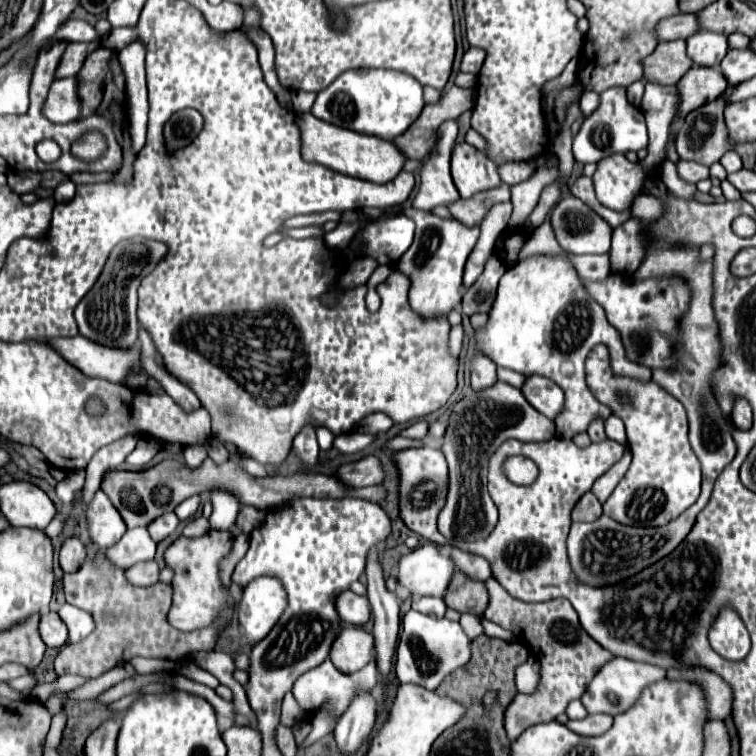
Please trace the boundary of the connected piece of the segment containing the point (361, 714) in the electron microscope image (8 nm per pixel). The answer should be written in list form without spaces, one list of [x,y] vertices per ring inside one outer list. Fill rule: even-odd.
[[[357,693],[351,699],[351,705],[341,715],[335,727],[337,749],[343,755],[351,755],[359,751],[363,741],[369,737],[375,725],[375,709],[377,703],[371,693]]]

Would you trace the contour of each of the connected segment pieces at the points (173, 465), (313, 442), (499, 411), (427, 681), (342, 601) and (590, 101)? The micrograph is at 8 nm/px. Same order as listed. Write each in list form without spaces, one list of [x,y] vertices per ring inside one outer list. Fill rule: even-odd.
[[[207,457],[197,469],[181,463],[179,459],[165,459],[157,463],[155,467],[149,467],[145,471],[107,471],[101,481],[103,493],[111,499],[111,503],[121,513],[123,521],[129,529],[133,527],[147,527],[155,517],[173,511],[181,501],[185,501],[191,495],[197,493],[211,493],[217,489],[225,489],[227,493],[235,495],[243,505],[253,505],[257,509],[273,509],[275,505],[281,505],[281,501],[295,501],[303,497],[315,497],[315,499],[341,499],[341,497],[359,497],[367,501],[381,501],[385,497],[383,489],[363,487],[363,489],[347,489],[341,485],[335,477],[317,475],[317,473],[295,473],[289,477],[253,477],[233,461],[227,461],[223,465],[215,465],[211,457]]]
[[[305,425],[299,431],[299,435],[293,441],[293,449],[303,459],[305,465],[313,465],[317,461],[319,445],[317,445],[317,439],[315,439],[315,427],[313,425]]]
[[[497,381],[495,385],[473,391],[463,397],[451,411],[449,423],[445,429],[443,453],[449,463],[449,495],[447,505],[439,513],[439,531],[447,539],[463,539],[463,541],[479,541],[485,539],[493,527],[497,525],[497,507],[487,493],[487,467],[489,457],[497,451],[497,447],[507,439],[519,441],[547,441],[555,435],[555,423],[533,409],[523,393]]]
[[[407,611],[401,621],[399,643],[395,649],[395,675],[399,683],[415,683],[425,689],[435,689],[449,673],[463,667],[471,659],[469,639],[461,625],[445,617]]]
[[[353,591],[339,593],[339,597],[335,597],[335,609],[337,609],[337,615],[343,623],[353,623],[353,625],[367,623],[369,615],[371,615],[371,607],[369,607],[367,597],[355,595]]]
[[[585,93],[583,99],[579,101],[579,107],[581,107],[583,117],[591,115],[593,109],[597,109],[597,103],[599,103],[599,95],[597,95],[597,93]]]

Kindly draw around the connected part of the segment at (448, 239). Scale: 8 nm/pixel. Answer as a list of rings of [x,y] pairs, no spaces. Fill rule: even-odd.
[[[415,207],[407,209],[407,217],[415,221],[415,239],[407,253],[399,259],[397,267],[411,279],[411,307],[423,317],[431,317],[437,313],[447,315],[461,303],[459,289],[463,265],[479,239],[479,225],[467,227],[457,219],[443,219],[433,215],[431,211],[419,211]]]

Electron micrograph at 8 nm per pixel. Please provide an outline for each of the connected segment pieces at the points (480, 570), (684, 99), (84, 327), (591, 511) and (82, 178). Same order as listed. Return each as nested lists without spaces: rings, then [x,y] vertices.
[[[453,549],[451,551],[451,559],[453,563],[457,565],[457,569],[461,573],[465,573],[467,577],[471,579],[477,579],[477,581],[487,581],[491,577],[491,567],[489,563],[479,557],[479,555],[473,555],[473,553],[465,553],[461,549]]]
[[[691,67],[677,83],[679,105],[675,117],[681,121],[707,101],[715,101],[727,87],[725,77],[711,67]]]
[[[125,239],[113,247],[109,259],[91,287],[91,293],[83,297],[83,301],[75,309],[75,321],[79,333],[91,341],[97,341],[107,347],[133,347],[137,343],[137,287],[145,275],[149,275],[157,261],[167,253],[167,247],[159,241],[151,239]]]
[[[585,493],[573,509],[573,521],[597,521],[601,513],[603,513],[603,507],[597,501],[597,497],[593,493]]]
[[[75,173],[75,177],[71,177],[73,183],[101,183],[101,181],[107,181],[111,179],[113,173],[105,173],[105,175],[91,175],[91,173]]]

